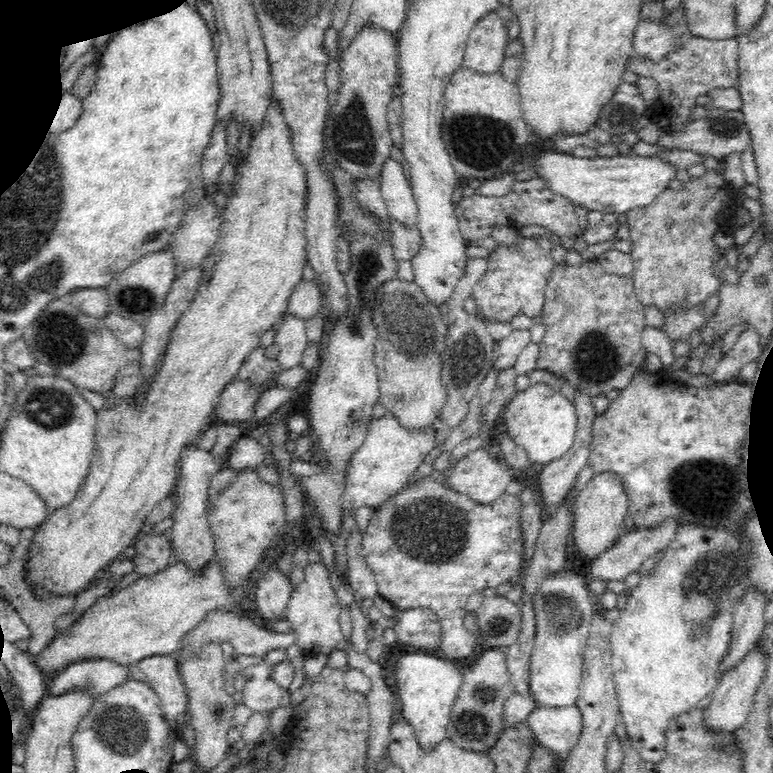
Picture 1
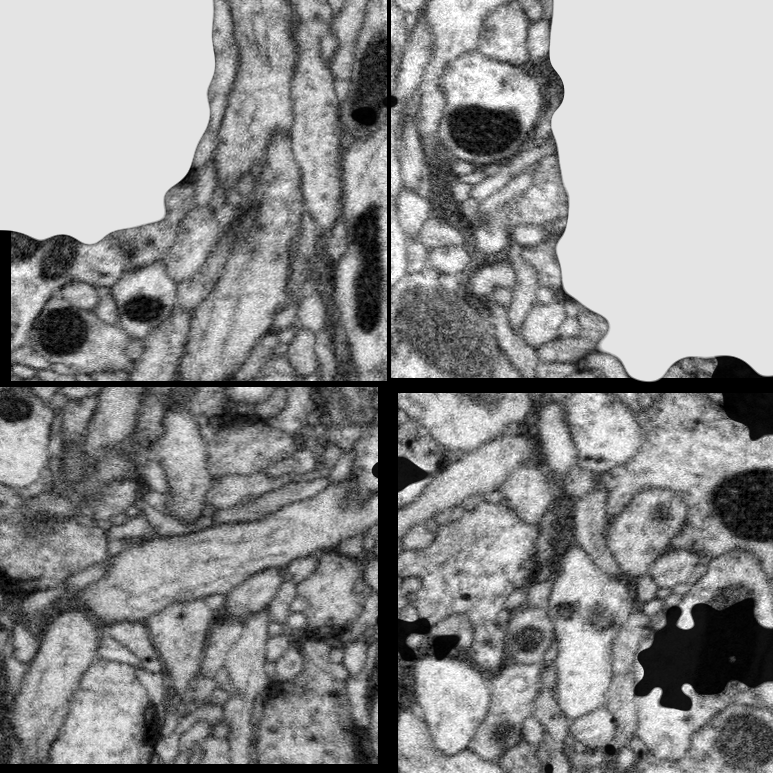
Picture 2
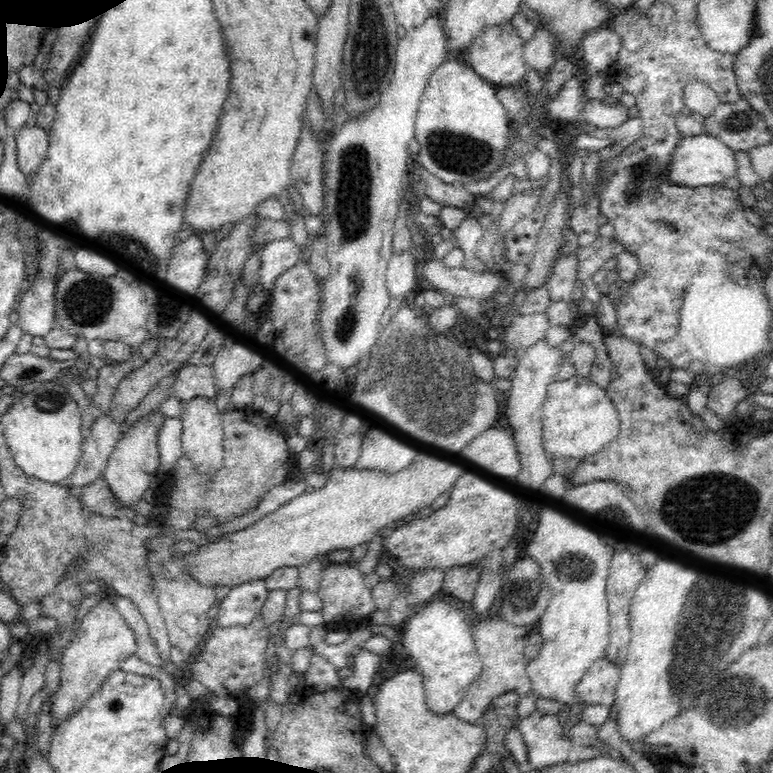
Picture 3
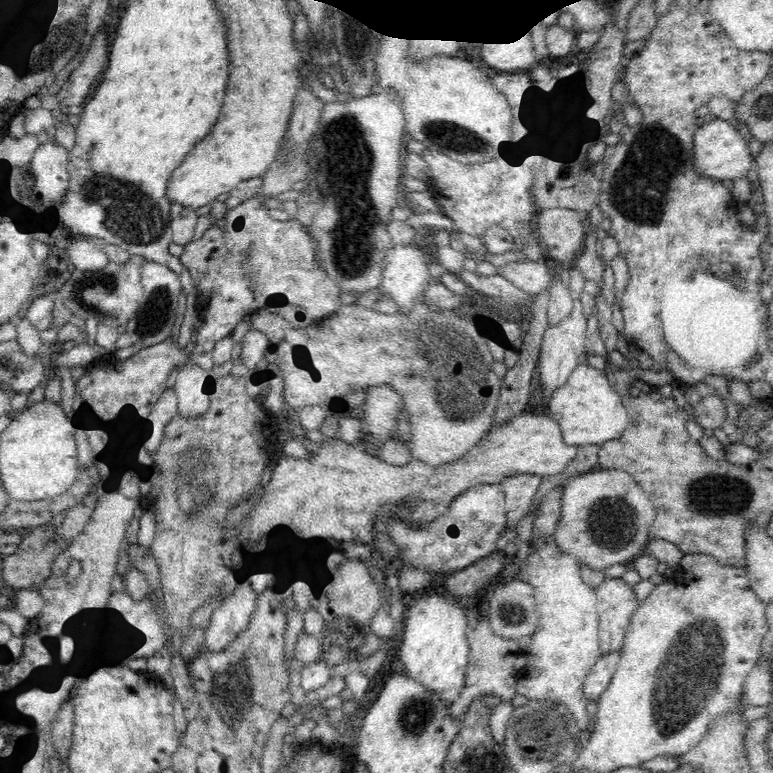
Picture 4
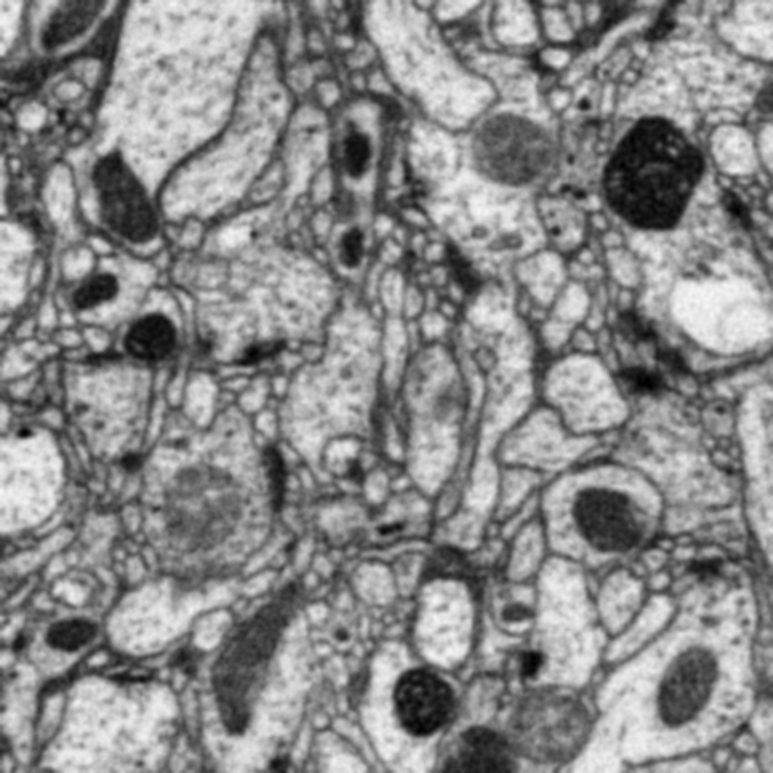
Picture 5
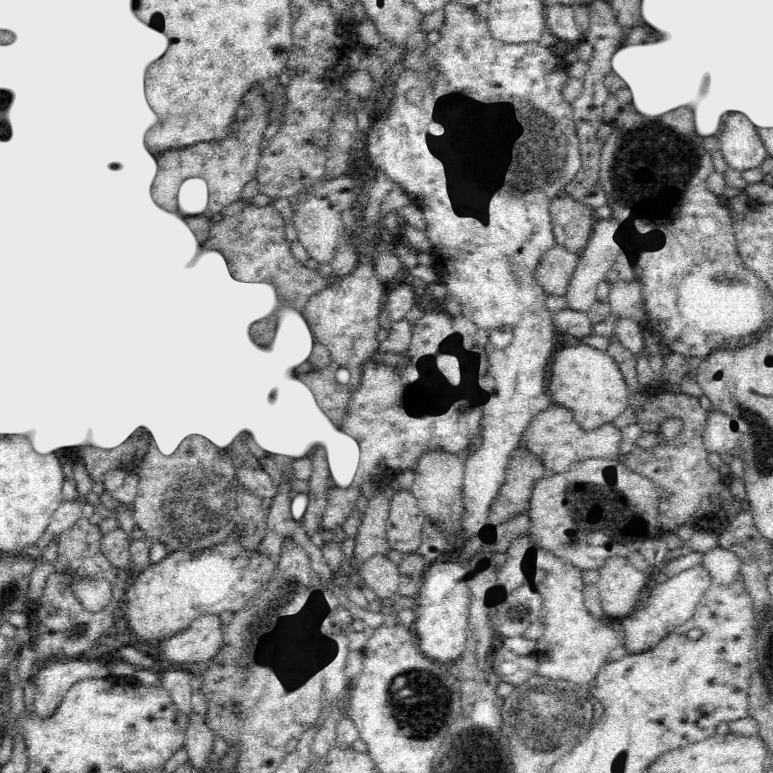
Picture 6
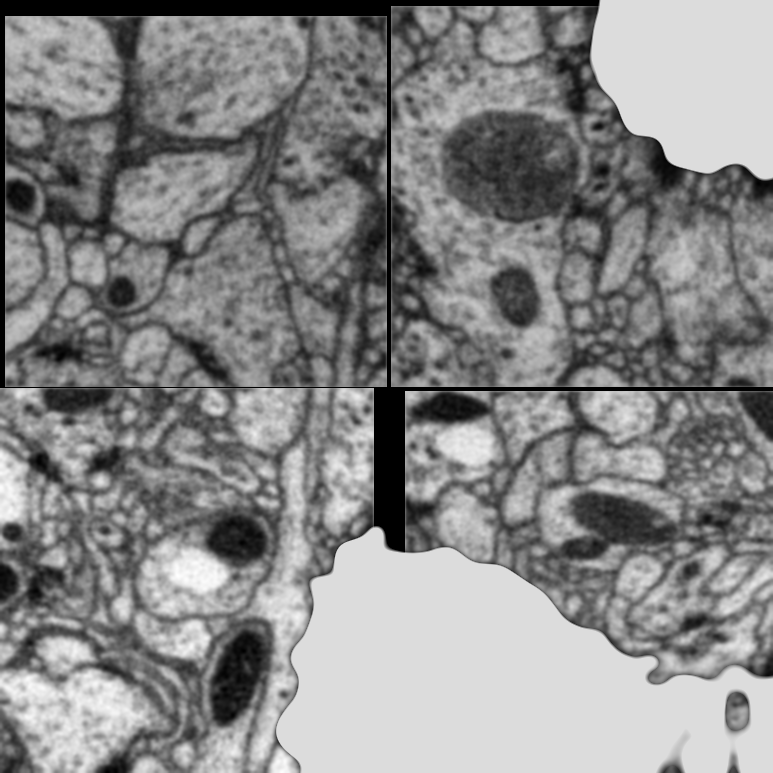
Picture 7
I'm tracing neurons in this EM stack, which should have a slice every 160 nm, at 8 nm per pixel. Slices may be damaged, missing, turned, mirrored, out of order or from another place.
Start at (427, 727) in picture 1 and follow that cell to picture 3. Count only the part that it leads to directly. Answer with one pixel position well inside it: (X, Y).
(439, 638)

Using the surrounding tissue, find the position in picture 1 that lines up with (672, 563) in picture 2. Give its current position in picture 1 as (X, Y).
(627, 552)

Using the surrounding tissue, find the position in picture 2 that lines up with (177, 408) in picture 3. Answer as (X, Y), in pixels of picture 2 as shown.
(145, 412)

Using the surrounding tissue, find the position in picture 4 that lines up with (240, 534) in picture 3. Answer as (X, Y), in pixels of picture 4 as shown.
(235, 511)

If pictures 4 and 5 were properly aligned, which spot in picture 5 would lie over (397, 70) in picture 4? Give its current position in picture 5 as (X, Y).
(405, 53)

